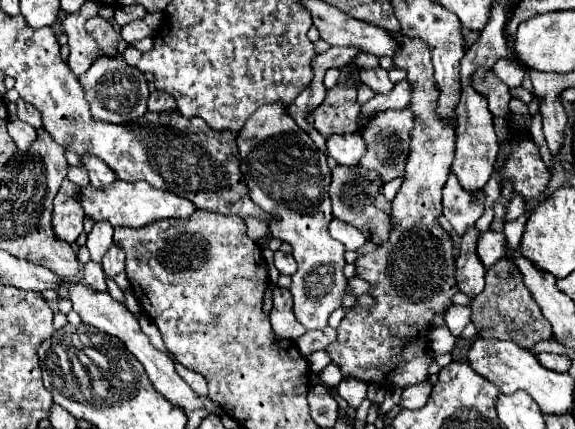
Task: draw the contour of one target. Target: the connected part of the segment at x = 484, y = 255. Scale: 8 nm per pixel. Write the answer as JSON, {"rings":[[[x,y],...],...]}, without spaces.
{"rings":[[[484,232],[478,236],[478,258],[486,268],[504,256],[504,242],[502,232]]]}

